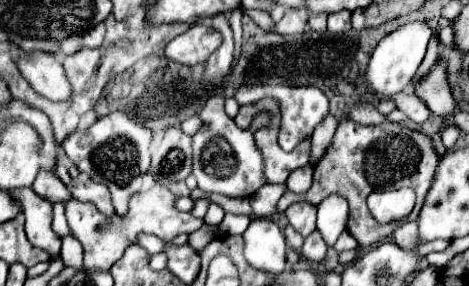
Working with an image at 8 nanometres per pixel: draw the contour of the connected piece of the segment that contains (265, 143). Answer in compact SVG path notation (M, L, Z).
M259 100L257 104L251 106L241 106L239 114L235 116L235 124L243 130L249 128L249 118L255 118L259 112L269 112L271 122L269 122L269 138L255 138L259 150L263 152L265 158L265 176L271 184L285 184L287 176L303 168L309 162L309 146L311 140L301 142L295 150L285 152L277 144L277 132L279 132L279 104L275 100Z

